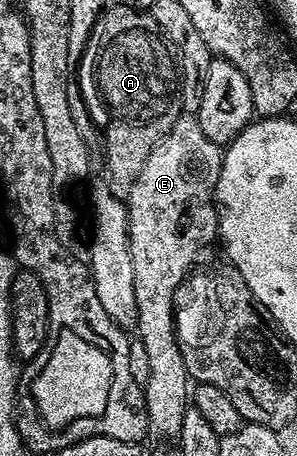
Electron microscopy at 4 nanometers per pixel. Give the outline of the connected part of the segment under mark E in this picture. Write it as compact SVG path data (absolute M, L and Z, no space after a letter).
M192 115L178 116L175 126L151 150L127 201L129 209L129 249L131 266L135 266L135 306L137 307L136 335L147 349L147 382L143 386L149 432L154 436L180 437L183 414L191 404L191 381L177 345L175 301L177 288L198 266L210 263L213 251L218 251L217 206L213 191L221 169L222 145L211 142Z

